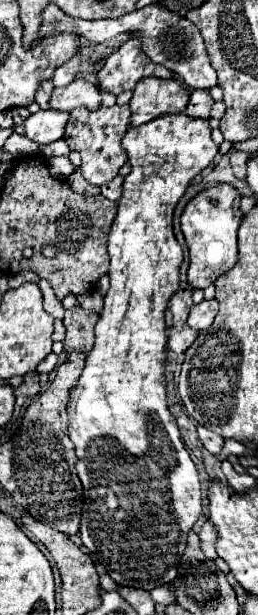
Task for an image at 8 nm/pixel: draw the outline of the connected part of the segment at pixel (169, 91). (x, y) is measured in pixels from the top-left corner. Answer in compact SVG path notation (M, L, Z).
M143 78L129 102L131 126L141 126L163 114L179 114L189 102L189 92L185 92L179 80L163 78Z

